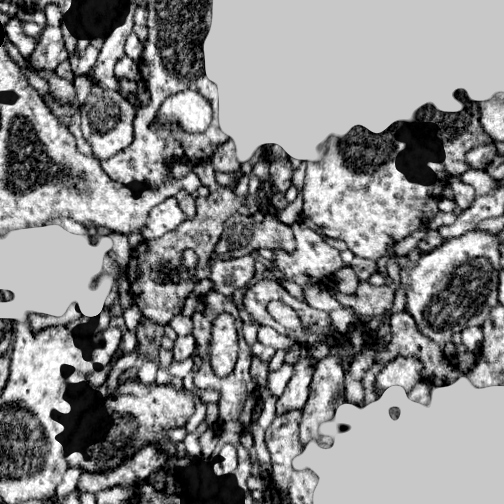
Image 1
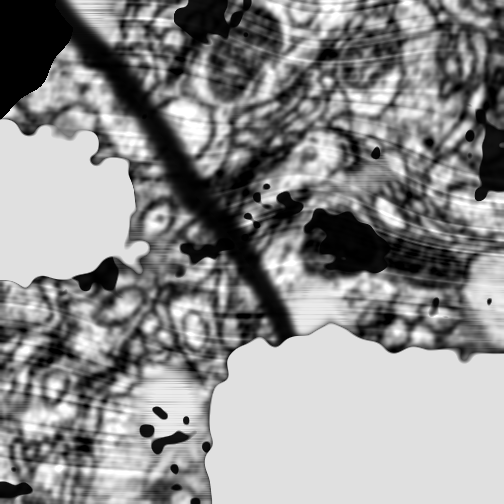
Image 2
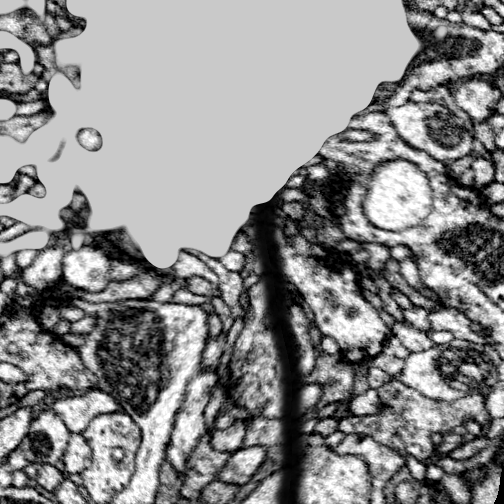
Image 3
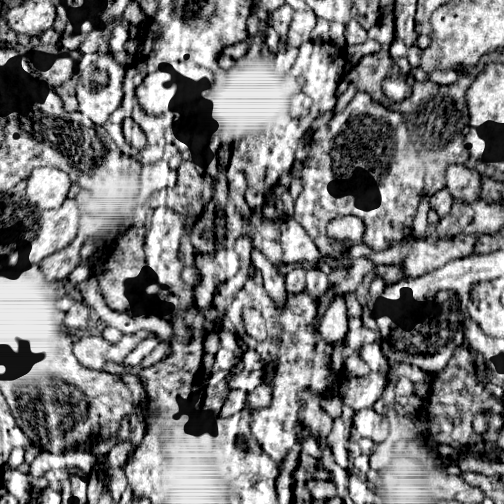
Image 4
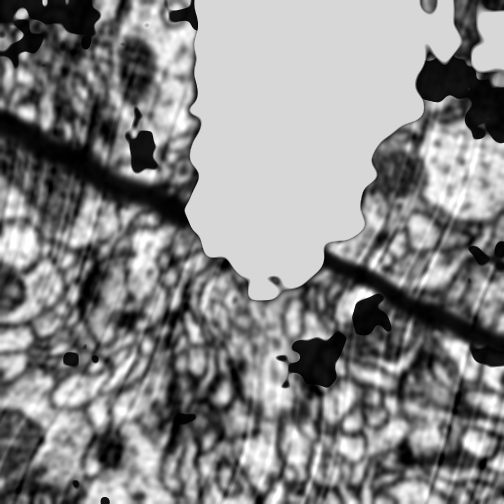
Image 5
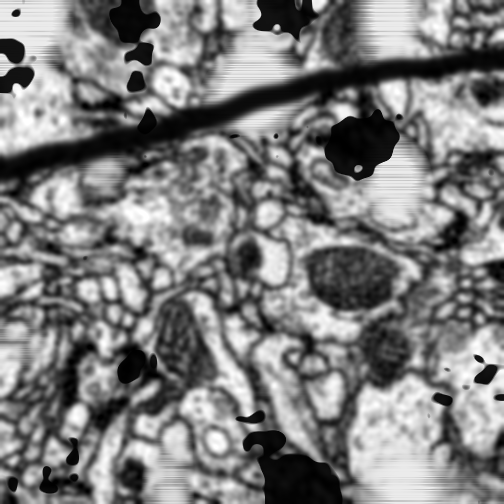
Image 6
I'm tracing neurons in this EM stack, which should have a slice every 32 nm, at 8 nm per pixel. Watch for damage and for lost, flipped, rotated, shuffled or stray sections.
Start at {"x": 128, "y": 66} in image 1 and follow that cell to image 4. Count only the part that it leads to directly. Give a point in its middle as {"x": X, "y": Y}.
{"x": 118, "y": 37}

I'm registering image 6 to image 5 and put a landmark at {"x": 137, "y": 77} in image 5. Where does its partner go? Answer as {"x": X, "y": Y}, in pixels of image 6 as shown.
{"x": 479, "y": 93}

